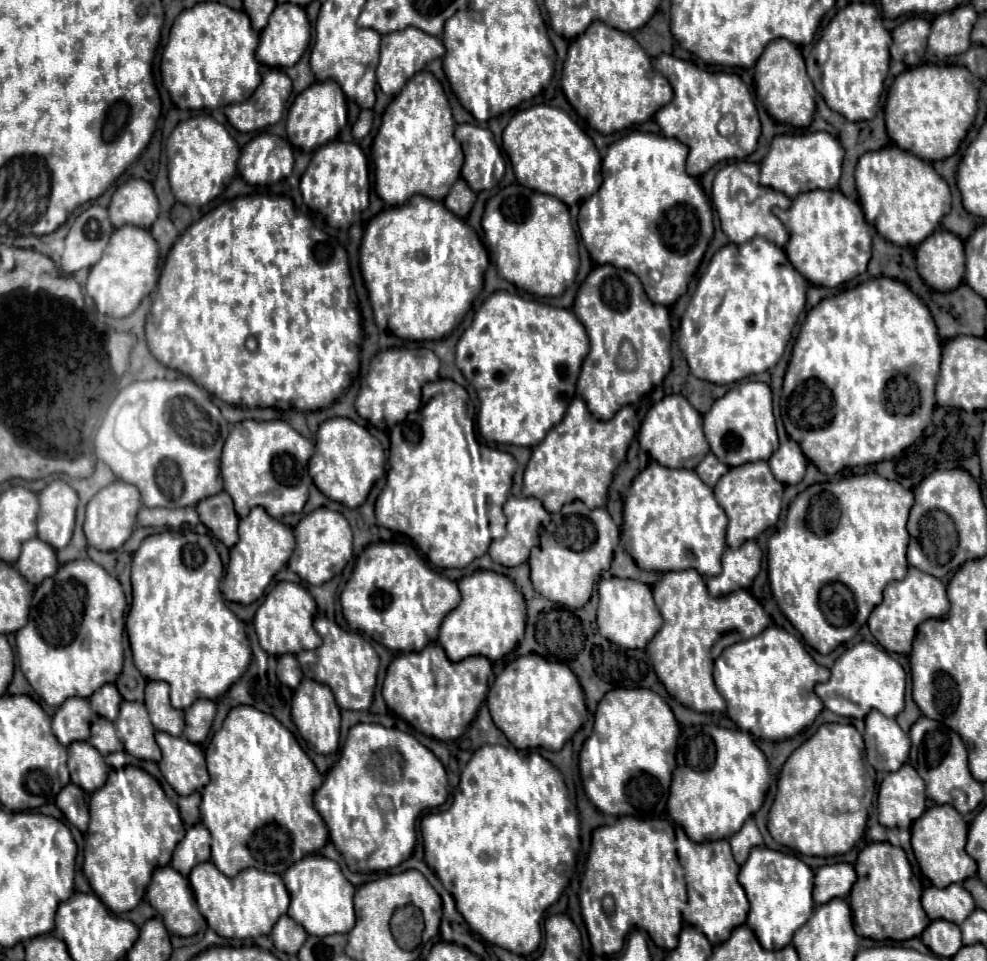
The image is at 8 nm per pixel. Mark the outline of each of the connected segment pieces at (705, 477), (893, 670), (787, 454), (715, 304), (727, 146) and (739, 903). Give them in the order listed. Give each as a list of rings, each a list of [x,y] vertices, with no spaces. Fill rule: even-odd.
[[[708,453],[708,455],[698,463],[698,467],[696,467],[698,477],[700,477],[706,485],[710,485],[710,487],[714,487],[716,481],[718,481],[726,471],[728,471],[728,467],[726,467],[724,463],[720,463],[712,453]]]
[[[868,641],[854,645],[834,661],[830,673],[832,675],[826,683],[818,683],[814,687],[814,693],[822,699],[824,707],[836,715],[864,719],[870,709],[878,709],[888,717],[896,717],[904,709],[906,673],[902,665],[892,659],[880,645]]]
[[[788,439],[772,453],[772,457],[768,459],[768,465],[772,467],[772,473],[776,475],[776,479],[780,479],[780,483],[796,485],[802,481],[808,461],[800,451],[800,445]]]
[[[754,237],[742,245],[728,243],[718,249],[706,273],[700,277],[696,293],[692,295],[680,321],[678,347],[682,349],[692,375],[726,385],[774,367],[792,337],[798,315],[804,311],[806,289],[808,281],[792,267],[784,249],[764,237]]]
[[[658,55],[656,59],[652,59],[652,65],[670,81],[674,89],[672,101],[656,113],[656,123],[660,125],[664,135],[678,139],[690,149],[686,159],[686,171],[692,177],[700,177],[720,161],[740,161],[756,149],[760,137],[760,119],[754,107],[754,99],[738,75],[710,73],[674,55]],[[724,115],[734,115],[736,119],[736,131],[730,137],[722,137],[716,129],[718,121]]]
[[[674,825],[674,847],[680,857],[680,865],[684,869],[684,881],[688,891],[688,905],[684,909],[684,921],[700,927],[712,945],[728,939],[734,927],[744,925],[748,917],[748,899],[738,883],[738,863],[732,859],[730,845],[726,839],[712,843],[692,843],[682,827]]]

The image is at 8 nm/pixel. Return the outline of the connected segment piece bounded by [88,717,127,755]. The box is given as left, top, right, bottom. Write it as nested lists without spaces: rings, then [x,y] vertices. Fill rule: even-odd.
[[[102,717],[92,723],[92,735],[90,735],[88,743],[92,743],[102,755],[108,755],[108,753],[114,753],[114,751],[127,752],[122,741],[116,735],[114,721],[108,721],[108,719],[102,719]]]

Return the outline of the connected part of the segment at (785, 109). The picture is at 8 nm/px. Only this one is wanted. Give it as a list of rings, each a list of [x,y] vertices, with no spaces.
[[[774,39],[768,43],[764,53],[760,55],[754,67],[754,83],[756,83],[756,97],[762,101],[766,111],[782,123],[790,123],[794,127],[808,127],[812,115],[816,110],[814,97],[816,90],[804,65],[804,57],[798,45],[786,39]]]

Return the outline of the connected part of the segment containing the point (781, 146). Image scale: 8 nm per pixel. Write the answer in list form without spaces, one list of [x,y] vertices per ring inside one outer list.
[[[826,131],[816,133],[796,133],[796,135],[776,135],[770,143],[768,155],[760,163],[760,185],[772,187],[790,199],[800,191],[812,189],[836,189],[842,171],[844,149],[836,137]]]

